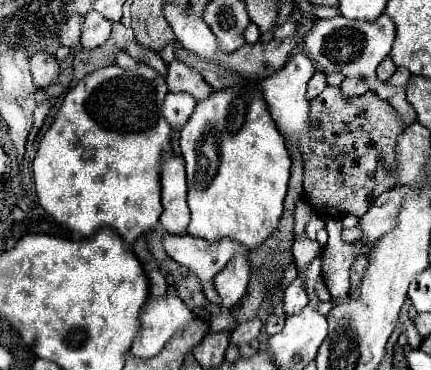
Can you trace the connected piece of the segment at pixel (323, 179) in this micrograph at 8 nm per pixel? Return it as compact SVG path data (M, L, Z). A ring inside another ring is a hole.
M326 87L318 99L310 101L310 145L304 163L304 195L308 203L320 217L340 219L344 215L362 217L372 207L376 197L388 191L394 183L396 159L394 147L398 135L404 131L406 121L392 109L388 101L382 101L374 91L368 91L362 97L344 97L340 87Z

